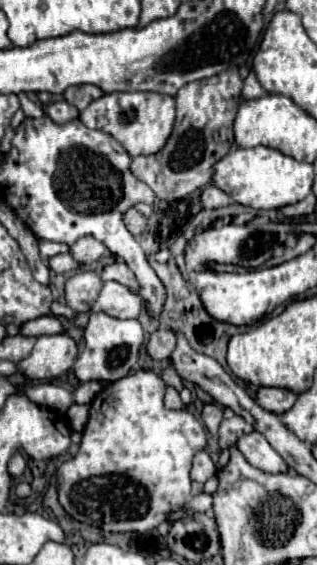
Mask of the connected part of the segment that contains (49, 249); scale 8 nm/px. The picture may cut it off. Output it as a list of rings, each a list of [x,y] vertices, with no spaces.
[[[39,240],[39,250],[41,250],[41,256],[43,256],[43,258],[51,258],[51,256],[55,256],[55,254],[69,252],[69,246],[67,246],[67,244],[49,242],[49,240]]]

